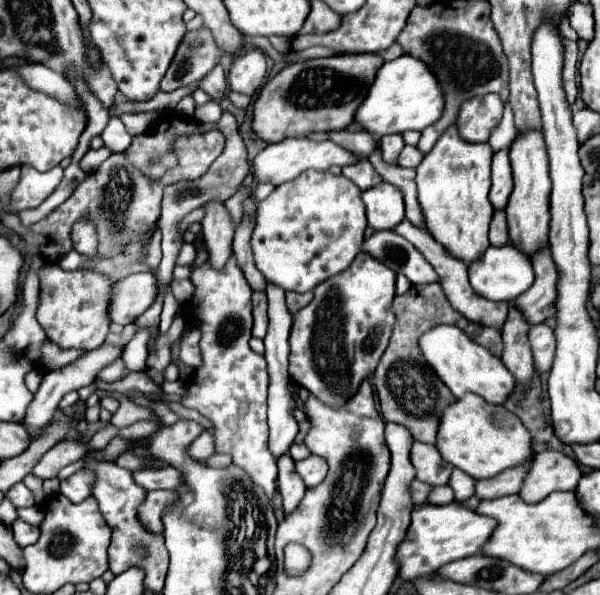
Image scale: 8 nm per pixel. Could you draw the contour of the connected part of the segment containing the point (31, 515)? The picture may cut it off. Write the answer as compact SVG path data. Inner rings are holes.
M34 505L34 507L26 507L24 511L18 511L18 517L22 519L22 521L26 521L26 523L30 523L30 525L36 525L36 527L40 527L40 523L42 523L42 519L44 519L44 511L38 507L38 505Z

